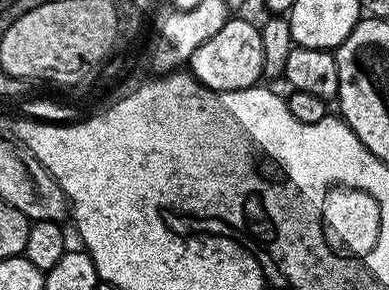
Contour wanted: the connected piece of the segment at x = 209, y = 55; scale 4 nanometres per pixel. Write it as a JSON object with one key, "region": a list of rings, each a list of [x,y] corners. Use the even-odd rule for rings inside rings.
{"region":[[[244,16],[229,17],[219,32],[214,32],[198,52],[194,52],[190,63],[190,73],[206,88],[234,92],[257,85],[264,78],[262,68],[262,36],[259,25],[247,22]]]}

